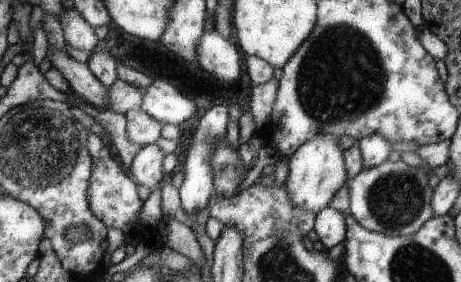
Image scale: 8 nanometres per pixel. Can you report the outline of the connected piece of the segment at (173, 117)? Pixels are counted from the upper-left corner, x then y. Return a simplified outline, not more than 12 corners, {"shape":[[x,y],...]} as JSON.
{"shape":[[166,80],[153,81],[138,108],[180,125],[194,101]]}

